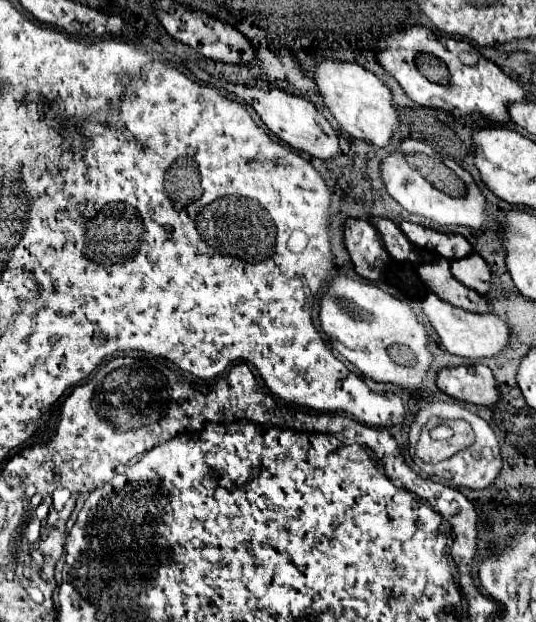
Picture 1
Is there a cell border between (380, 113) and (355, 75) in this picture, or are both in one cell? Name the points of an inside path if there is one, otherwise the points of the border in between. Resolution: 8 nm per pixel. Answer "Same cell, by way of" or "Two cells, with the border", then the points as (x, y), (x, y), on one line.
Same cell, by way of (370, 95)

